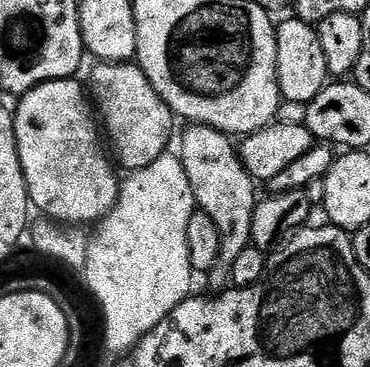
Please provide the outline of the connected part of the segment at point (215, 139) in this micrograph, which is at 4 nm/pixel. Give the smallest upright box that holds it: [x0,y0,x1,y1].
[180,123,260,290]

